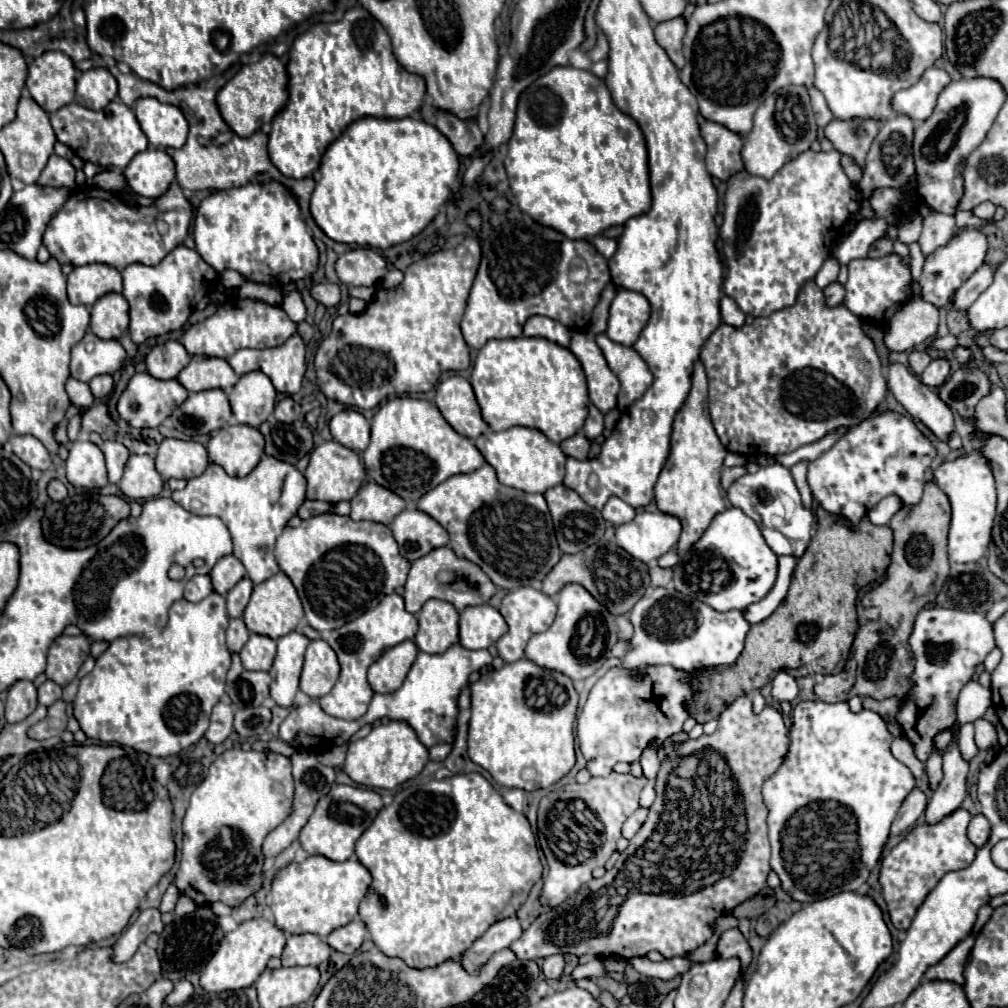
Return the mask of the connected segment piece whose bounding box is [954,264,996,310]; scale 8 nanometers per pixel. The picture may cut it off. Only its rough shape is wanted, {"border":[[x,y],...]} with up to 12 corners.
{"border":[[982,264],[954,294],[966,310],[990,284],[996,266]]}

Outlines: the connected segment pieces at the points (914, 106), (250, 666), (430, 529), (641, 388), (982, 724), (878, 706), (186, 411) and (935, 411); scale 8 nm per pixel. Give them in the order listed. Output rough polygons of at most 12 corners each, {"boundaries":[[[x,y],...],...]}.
{"boundaries":[[[928,68],[918,84],[892,98],[896,112],[924,122],[940,92],[952,82],[942,68]],[[250,634],[240,650],[246,670],[270,670],[276,642]],[[418,508],[390,528],[408,562],[446,546],[448,532]],[[596,336],[620,380],[618,408],[626,410],[652,384],[634,348]],[[980,718],[974,740],[980,750],[998,748],[998,732],[992,722]],[[864,698],[862,706],[886,722],[892,736],[902,730],[896,724],[900,698]],[[222,390],[192,392],[170,418],[186,436],[226,426]],[[904,364],[886,370],[896,400],[940,440],[954,430],[950,408]]]}

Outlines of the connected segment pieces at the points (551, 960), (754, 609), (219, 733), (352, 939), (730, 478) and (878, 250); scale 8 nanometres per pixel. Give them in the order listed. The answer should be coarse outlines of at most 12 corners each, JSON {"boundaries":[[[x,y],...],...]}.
{"boundaries":[[[560,954],[544,958],[542,972],[546,978],[560,978],[564,958]],[[780,556],[768,596],[744,610],[750,624],[764,622],[788,592],[796,558]],[[218,702],[206,740],[222,744],[232,732],[234,706]],[[354,920],[334,930],[326,942],[354,954],[366,938],[366,924]],[[744,466],[724,468],[722,488],[726,490],[734,480],[746,474]],[[888,238],[870,248],[870,258],[894,254],[894,246]]]}

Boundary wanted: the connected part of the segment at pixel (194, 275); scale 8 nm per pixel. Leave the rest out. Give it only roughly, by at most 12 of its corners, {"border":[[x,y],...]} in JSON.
{"border":[[196,250],[122,270],[136,344],[180,330],[216,282]]}

